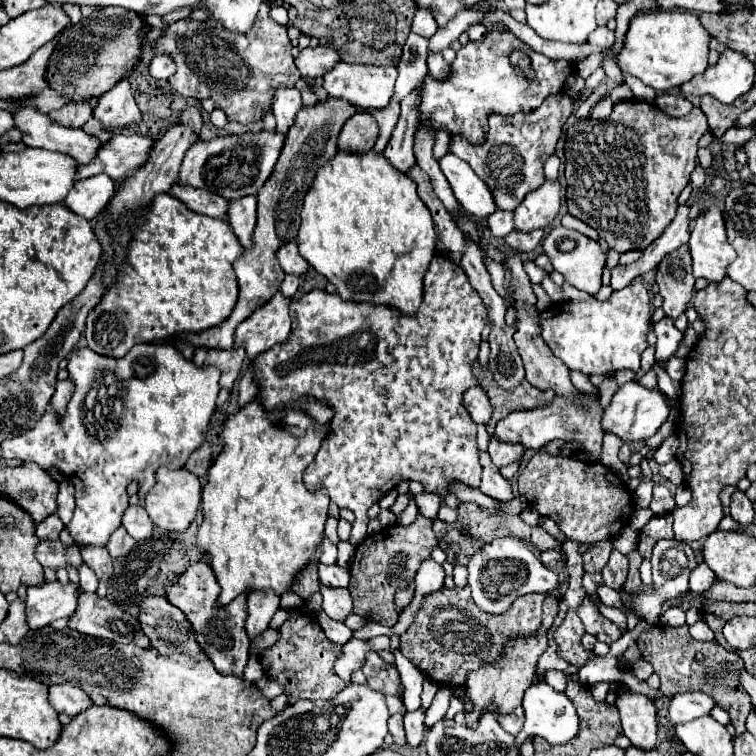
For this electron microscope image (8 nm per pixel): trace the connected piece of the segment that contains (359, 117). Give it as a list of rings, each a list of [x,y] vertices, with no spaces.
[[[356,112],[340,130],[338,150],[350,154],[362,154],[374,146],[378,138],[378,124],[366,112]]]

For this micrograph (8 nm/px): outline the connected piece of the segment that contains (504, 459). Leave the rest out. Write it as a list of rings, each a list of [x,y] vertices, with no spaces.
[[[492,438],[488,454],[490,454],[492,462],[500,468],[500,466],[508,466],[508,464],[518,462],[524,456],[524,450],[526,448],[522,448],[522,444],[504,444],[504,442]]]

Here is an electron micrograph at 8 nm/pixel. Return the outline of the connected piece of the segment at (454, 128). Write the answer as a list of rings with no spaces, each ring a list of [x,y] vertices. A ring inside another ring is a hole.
[[[492,30],[484,42],[468,42],[458,50],[456,60],[452,62],[450,78],[436,80],[426,76],[418,94],[418,114],[420,120],[436,134],[446,128],[452,136],[466,136],[472,144],[482,144],[488,132],[490,114],[518,114],[538,108],[546,96],[560,94],[564,90],[566,74],[572,72],[572,64],[564,60],[550,60],[530,46],[520,42],[514,34]],[[512,50],[524,50],[530,60],[536,76],[532,80],[520,76],[508,62]]]

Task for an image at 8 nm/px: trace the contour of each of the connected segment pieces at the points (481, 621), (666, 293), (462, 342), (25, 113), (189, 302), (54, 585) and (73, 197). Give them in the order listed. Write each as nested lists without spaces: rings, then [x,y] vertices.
[[[468,586],[454,590],[442,588],[424,598],[416,620],[400,636],[402,654],[418,666],[428,680],[448,688],[462,688],[464,678],[472,670],[478,670],[482,664],[494,664],[496,658],[502,658],[508,640],[534,636],[534,632],[538,632],[542,626],[544,598],[546,594],[538,592],[526,594],[518,598],[508,612],[492,616],[474,604]]]
[[[682,246],[670,256],[666,256],[656,270],[656,282],[660,286],[660,294],[664,298],[664,312],[672,320],[676,320],[680,314],[684,314],[692,292],[696,278],[692,276],[692,258],[688,246]]]
[[[434,256],[432,258],[432,264],[430,264],[430,268],[424,276],[424,300],[422,300],[420,310],[414,316],[402,316],[398,310],[388,308],[388,306],[354,304],[354,302],[342,300],[338,294],[328,294],[324,290],[312,290],[312,292],[304,294],[300,300],[290,302],[290,318],[292,318],[292,332],[290,332],[288,340],[282,342],[282,344],[276,344],[274,348],[270,348],[262,354],[258,354],[256,360],[250,364],[252,374],[254,374],[254,382],[258,386],[258,402],[262,404],[262,408],[266,412],[276,412],[276,410],[282,412],[282,418],[278,418],[276,424],[282,424],[282,428],[286,432],[290,432],[292,436],[298,436],[298,438],[306,434],[308,426],[312,426],[314,420],[302,408],[294,408],[292,404],[296,404],[300,400],[306,400],[306,398],[314,398],[314,400],[322,402],[324,406],[330,406],[330,410],[334,412],[334,418],[330,420],[326,436],[322,440],[322,450],[318,450],[314,462],[306,468],[304,482],[306,482],[306,488],[312,490],[312,492],[316,492],[320,488],[326,488],[326,494],[332,502],[336,502],[340,508],[348,508],[356,514],[356,518],[352,523],[351,536],[348,539],[351,544],[354,544],[354,546],[362,544],[368,536],[368,518],[366,518],[368,508],[372,504],[376,504],[378,500],[382,500],[382,496],[388,490],[396,488],[396,484],[402,482],[402,480],[418,480],[428,488],[428,492],[436,492],[440,496],[446,494],[448,484],[454,482],[454,480],[464,482],[472,488],[480,486],[482,466],[480,466],[478,448],[476,448],[476,424],[474,424],[474,420],[470,420],[470,414],[466,414],[466,408],[462,404],[462,396],[464,396],[466,388],[472,388],[472,386],[478,384],[478,380],[474,380],[474,374],[472,374],[472,364],[478,358],[478,346],[482,342],[482,330],[490,320],[488,320],[486,306],[482,304],[478,292],[472,288],[470,280],[466,278],[466,272],[458,264],[450,262],[444,256]]]
[[[22,108],[14,114],[16,128],[22,130],[22,142],[32,148],[46,148],[74,156],[80,164],[90,164],[102,148],[102,140],[90,136],[82,128],[64,128],[48,120],[34,108]]]
[[[158,194],[146,222],[132,232],[134,240],[128,246],[128,258],[120,268],[118,284],[102,296],[86,320],[84,336],[94,352],[110,358],[122,358],[136,344],[158,342],[178,332],[204,332],[222,324],[230,316],[234,304],[238,302],[234,260],[238,260],[244,252],[234,232],[230,232],[230,224],[192,212],[172,194]]]
[[[46,582],[42,586],[28,588],[26,598],[26,618],[32,630],[48,626],[60,618],[68,618],[76,610],[78,592],[76,586],[60,584],[60,582]]]
[[[98,174],[92,178],[78,180],[74,188],[64,198],[66,208],[70,208],[74,214],[84,216],[94,224],[98,214],[104,210],[108,200],[114,194],[114,182],[106,174]]]

